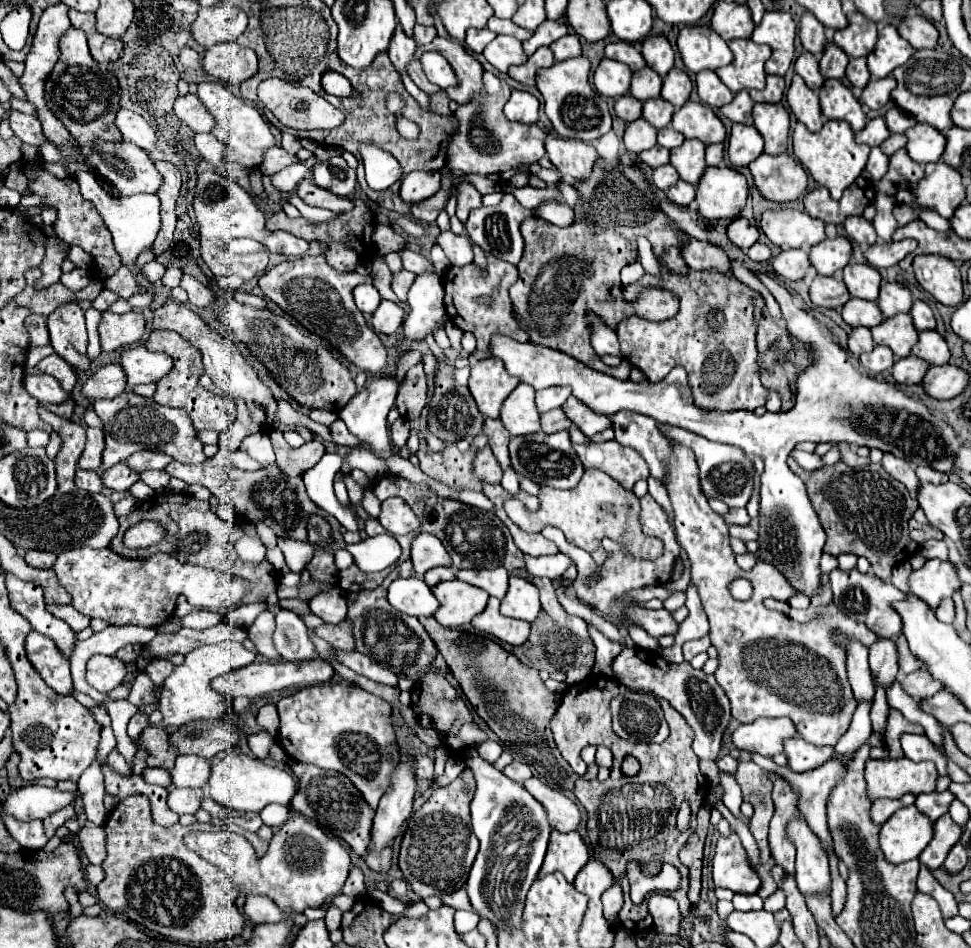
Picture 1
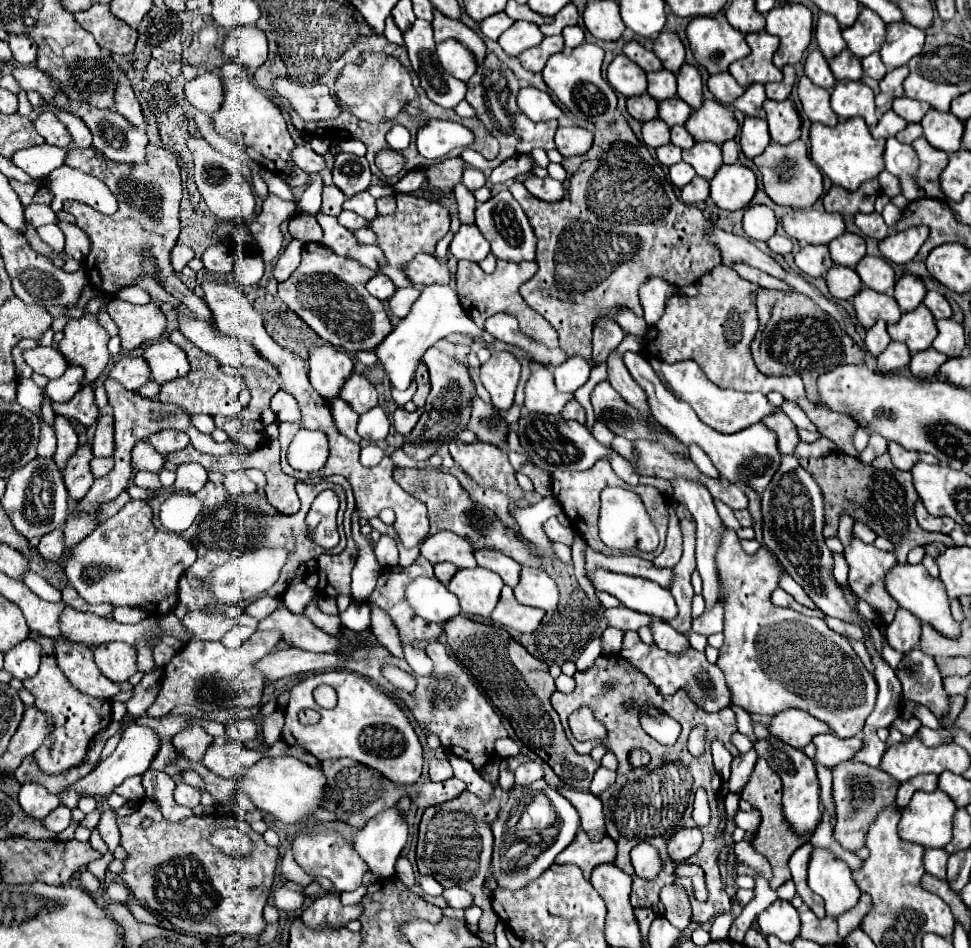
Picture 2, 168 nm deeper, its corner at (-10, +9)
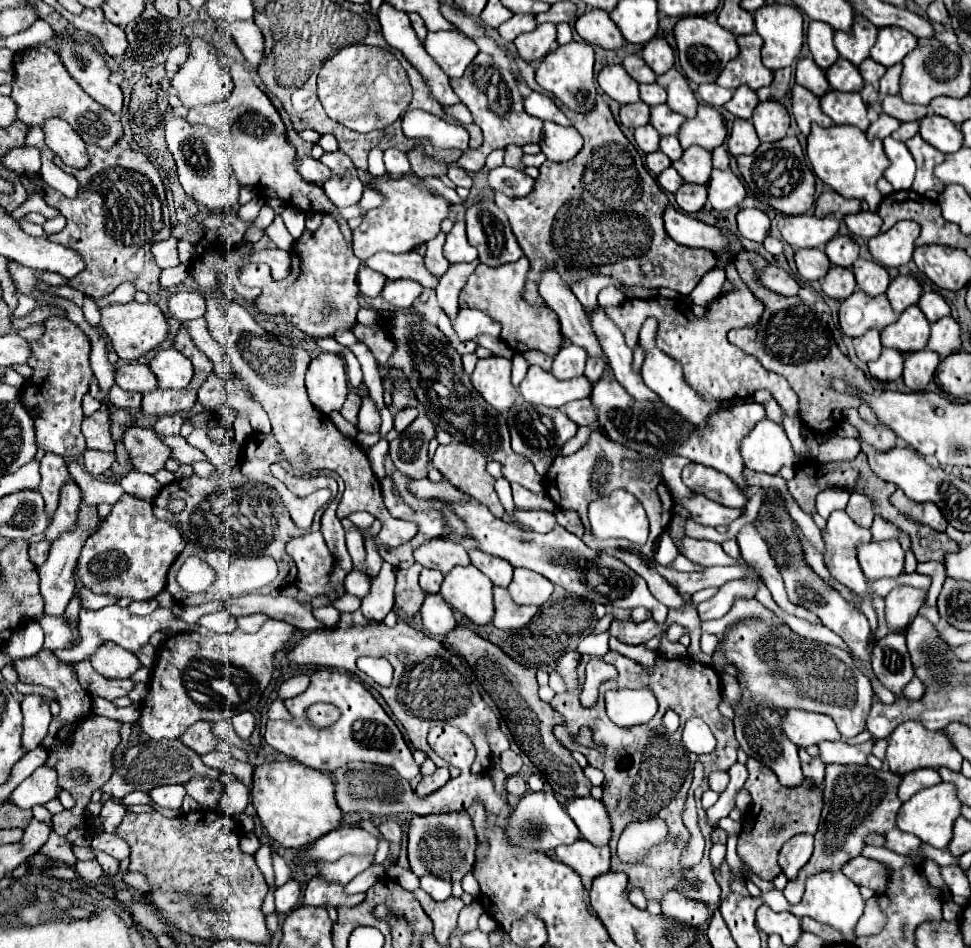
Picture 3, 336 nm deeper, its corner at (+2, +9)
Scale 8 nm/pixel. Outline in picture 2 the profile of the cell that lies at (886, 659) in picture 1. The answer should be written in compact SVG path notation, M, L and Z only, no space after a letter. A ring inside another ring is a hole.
M898 608L896 618L886 628L886 638L888 638L890 646L898 652L908 652L914 646L918 646L920 624L922 622L912 612L908 612L904 608Z

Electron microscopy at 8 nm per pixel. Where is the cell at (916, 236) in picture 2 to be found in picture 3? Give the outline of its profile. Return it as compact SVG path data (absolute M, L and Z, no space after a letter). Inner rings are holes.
M904 220L894 224L892 230L878 234L874 238L868 240L868 248L870 254L874 256L874 260L882 266L902 266L908 264L912 260L912 252L914 252L914 242L920 234L920 226L914 224L912 220Z

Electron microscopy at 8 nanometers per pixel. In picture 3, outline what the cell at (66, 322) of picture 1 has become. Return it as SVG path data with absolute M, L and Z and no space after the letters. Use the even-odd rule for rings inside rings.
M50 316L46 322L46 332L38 342L30 342L32 358L28 366L34 370L26 388L20 392L20 404L32 414L36 424L36 442L46 452L60 454L64 460L68 456L78 458L86 450L86 442L80 430L82 398L88 392L92 378L90 368L90 338L68 318Z

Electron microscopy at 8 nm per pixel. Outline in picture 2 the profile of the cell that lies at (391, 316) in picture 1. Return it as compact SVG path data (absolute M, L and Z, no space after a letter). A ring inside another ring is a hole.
M416 286L396 288L394 296L388 300L388 302L390 302L390 310L392 310L398 318L408 316L408 312L412 310L412 304L418 300L420 292L422 292L422 290L420 290L420 288L416 288Z

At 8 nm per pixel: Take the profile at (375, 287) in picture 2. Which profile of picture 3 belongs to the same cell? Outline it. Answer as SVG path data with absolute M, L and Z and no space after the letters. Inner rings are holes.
M360 266L360 270L358 270L358 286L360 286L360 292L364 296L370 296L370 298L378 296L382 292L382 288L384 288L384 282L386 282L386 278L380 276L380 272L374 272L374 270L366 268L366 266Z

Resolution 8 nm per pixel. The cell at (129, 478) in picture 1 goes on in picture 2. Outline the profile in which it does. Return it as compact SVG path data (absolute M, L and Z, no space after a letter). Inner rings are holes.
M140 440L136 442L132 450L132 468L134 470L146 470L146 472L160 472L166 458L160 454L150 442Z

